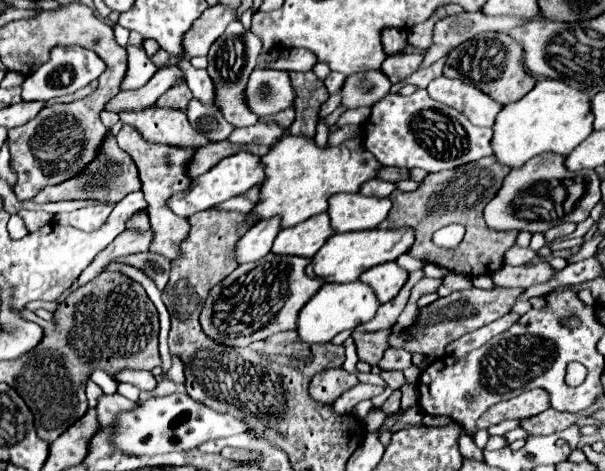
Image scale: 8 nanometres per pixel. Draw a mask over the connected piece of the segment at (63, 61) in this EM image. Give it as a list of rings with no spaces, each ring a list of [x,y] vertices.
[[[71,46],[71,48],[55,48],[51,52],[49,62],[45,62],[37,72],[29,74],[23,82],[23,100],[51,100],[57,96],[73,94],[79,88],[85,88],[89,82],[97,80],[105,70],[105,62],[91,50],[81,48],[81,46]]]

